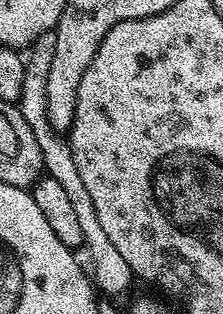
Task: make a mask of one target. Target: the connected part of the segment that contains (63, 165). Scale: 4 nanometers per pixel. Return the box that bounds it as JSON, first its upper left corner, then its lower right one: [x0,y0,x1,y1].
[18,31,134,298]

